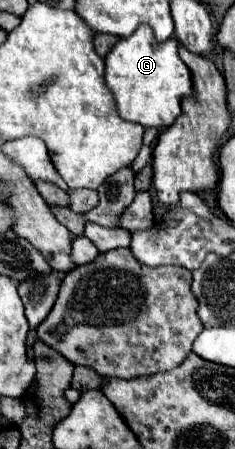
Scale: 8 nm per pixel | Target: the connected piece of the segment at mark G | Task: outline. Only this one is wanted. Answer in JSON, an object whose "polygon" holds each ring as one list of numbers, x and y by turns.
{"polygon":[[140,24,138,30,128,36,128,38,120,38,114,48,108,52,106,60,106,72,104,72,104,80,106,86,112,90,114,98,116,98,116,108,118,114,130,122,138,122,144,128,152,126,152,128,168,128,180,114,178,114,178,104,182,102,182,98,192,96,192,74,188,70,188,66,182,62,180,54,178,54,178,40,170,38,166,42,156,42,154,32,148,24]]}

